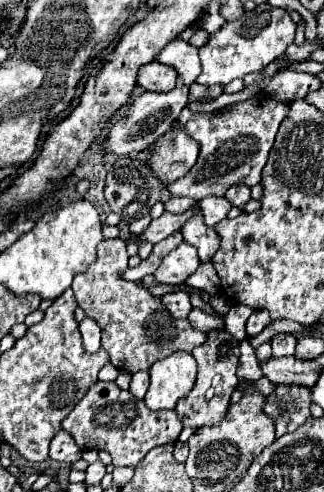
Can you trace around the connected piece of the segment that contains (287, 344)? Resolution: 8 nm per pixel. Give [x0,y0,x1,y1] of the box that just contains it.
[272,334,298,356]

